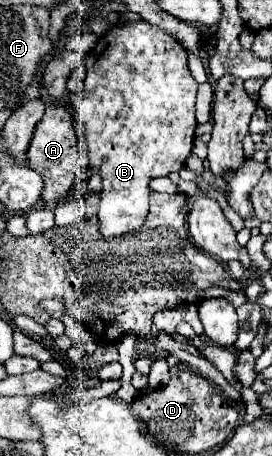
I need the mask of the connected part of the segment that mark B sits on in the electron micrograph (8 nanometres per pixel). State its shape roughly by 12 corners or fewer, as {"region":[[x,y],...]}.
{"region":[[115,24],[69,101],[103,192],[99,232],[137,230],[151,178],[193,150],[187,52]]}

